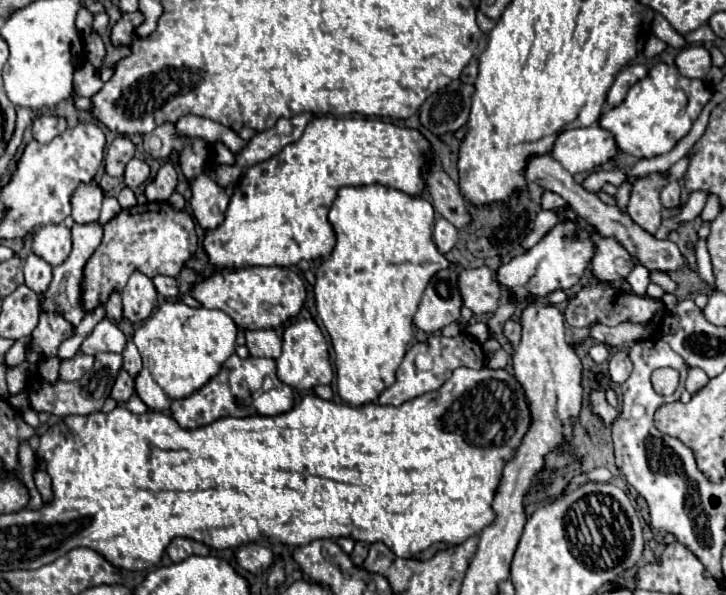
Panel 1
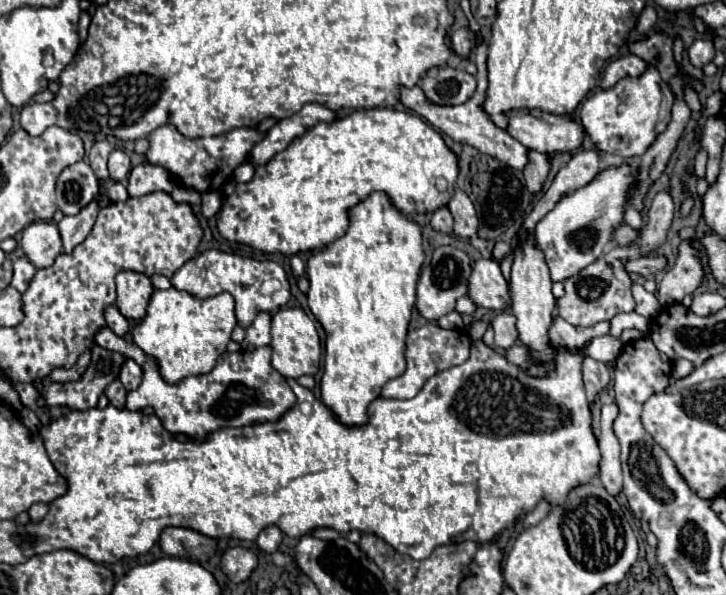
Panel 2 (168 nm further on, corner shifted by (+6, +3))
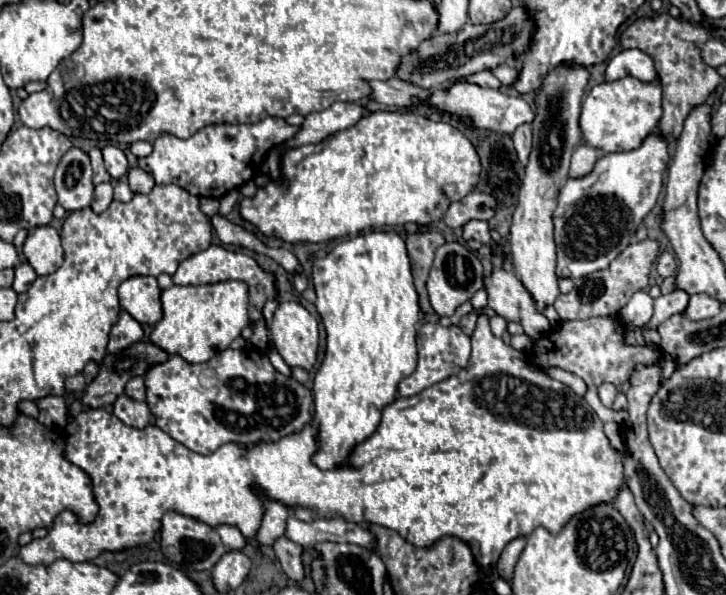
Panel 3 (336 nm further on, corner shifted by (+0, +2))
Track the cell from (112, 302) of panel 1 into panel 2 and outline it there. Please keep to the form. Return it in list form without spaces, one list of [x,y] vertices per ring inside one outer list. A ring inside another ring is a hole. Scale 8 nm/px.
[[[108,306],[106,308],[106,324],[108,324],[108,328],[114,332],[114,334],[118,334],[118,336],[126,336],[126,332],[128,332],[128,320],[118,312],[118,308],[116,306]]]

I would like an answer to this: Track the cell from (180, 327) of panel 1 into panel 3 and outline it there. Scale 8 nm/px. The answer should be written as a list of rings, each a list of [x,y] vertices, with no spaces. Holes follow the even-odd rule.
[[[222,281],[214,285],[174,285],[162,291],[162,319],[154,325],[150,341],[168,355],[180,355],[186,363],[206,363],[230,347],[248,321],[248,285]]]

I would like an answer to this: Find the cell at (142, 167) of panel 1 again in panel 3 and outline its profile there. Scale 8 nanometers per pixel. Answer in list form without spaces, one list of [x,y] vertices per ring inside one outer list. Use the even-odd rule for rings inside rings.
[[[108,145],[102,149],[102,153],[104,153],[106,169],[114,179],[120,179],[128,173],[128,161],[122,149],[118,149],[116,145]]]

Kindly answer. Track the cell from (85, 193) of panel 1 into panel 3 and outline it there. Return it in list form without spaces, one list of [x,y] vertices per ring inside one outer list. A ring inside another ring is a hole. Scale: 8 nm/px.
[[[72,147],[60,161],[54,177],[58,203],[68,211],[80,211],[90,207],[94,197],[94,183],[92,183],[92,167],[90,157]]]

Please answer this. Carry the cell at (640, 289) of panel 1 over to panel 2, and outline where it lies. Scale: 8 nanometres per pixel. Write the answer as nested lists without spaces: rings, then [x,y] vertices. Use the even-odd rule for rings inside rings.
[[[634,284],[632,286],[632,296],[634,296],[634,302],[636,302],[636,308],[634,308],[636,314],[646,316],[648,320],[652,320],[654,316],[658,316],[660,302],[658,302],[658,298],[654,294],[646,292],[640,284]]]

